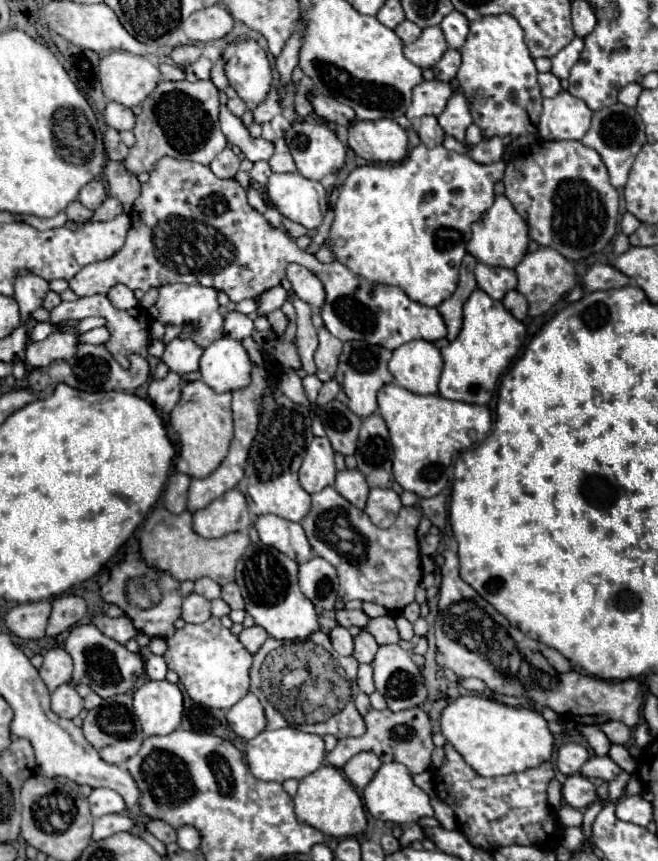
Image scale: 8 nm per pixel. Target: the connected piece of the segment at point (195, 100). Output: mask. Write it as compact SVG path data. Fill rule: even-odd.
M211 80L159 82L153 94L143 100L133 134L137 142L123 162L133 174L149 172L153 162L163 156L209 164L227 146L227 138L219 128L219 90Z

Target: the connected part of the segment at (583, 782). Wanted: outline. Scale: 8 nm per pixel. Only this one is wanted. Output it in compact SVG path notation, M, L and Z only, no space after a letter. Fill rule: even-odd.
M573 774L573 776L567 776L565 788L561 788L561 794L565 798L565 802L573 808L587 808L591 806L595 800L597 800L597 790L595 790L595 784L591 780L587 780L585 776L581 774Z

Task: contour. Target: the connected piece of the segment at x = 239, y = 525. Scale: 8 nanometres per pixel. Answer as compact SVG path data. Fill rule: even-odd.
M233 488L209 506L193 512L193 530L203 538L221 538L231 532L247 532L251 528L251 516L245 504L245 496Z

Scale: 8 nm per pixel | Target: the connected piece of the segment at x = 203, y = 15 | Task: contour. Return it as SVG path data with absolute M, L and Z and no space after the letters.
M215 4L205 10L193 12L193 16L183 20L181 26L189 36L189 40L211 42L229 34L229 30L233 28L233 16L229 16L227 8L223 8L221 4Z

